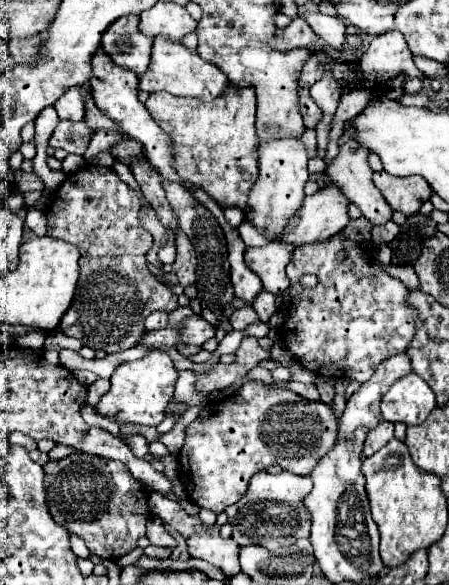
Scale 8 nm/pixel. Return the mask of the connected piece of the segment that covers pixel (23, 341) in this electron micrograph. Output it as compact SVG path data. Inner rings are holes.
M33 332L33 334L19 336L19 338L17 338L19 348L23 348L23 350L31 350L31 352L39 352L39 350L43 348L43 342L45 342L45 336L43 336L41 332Z

